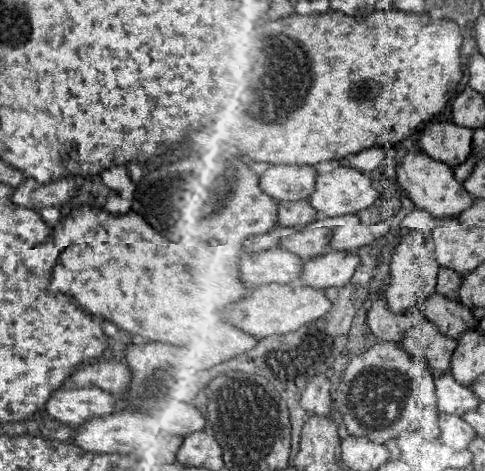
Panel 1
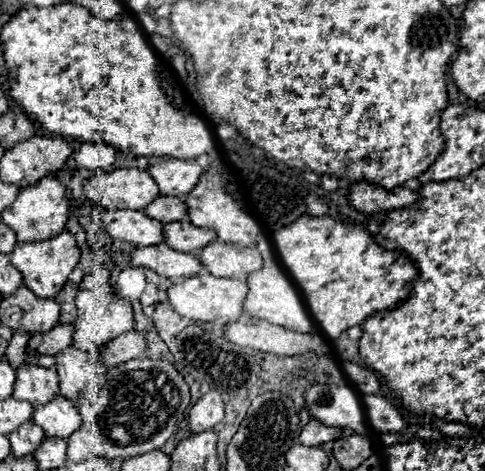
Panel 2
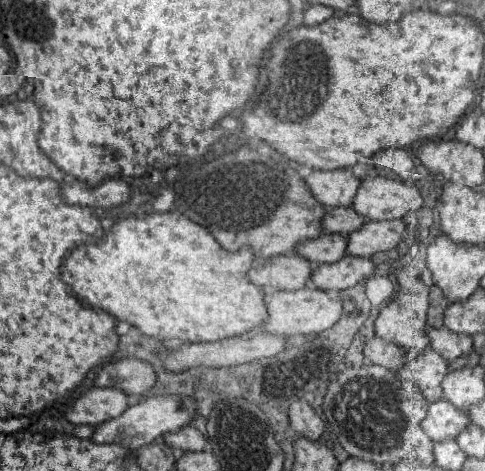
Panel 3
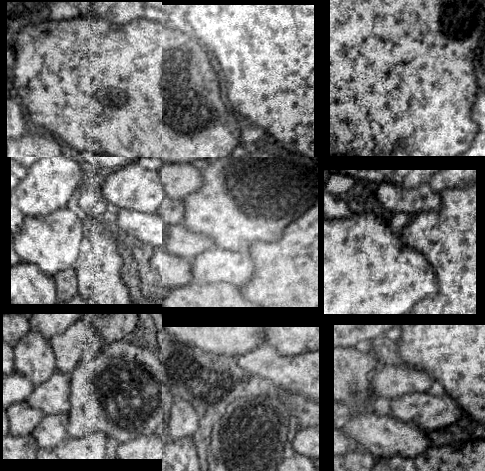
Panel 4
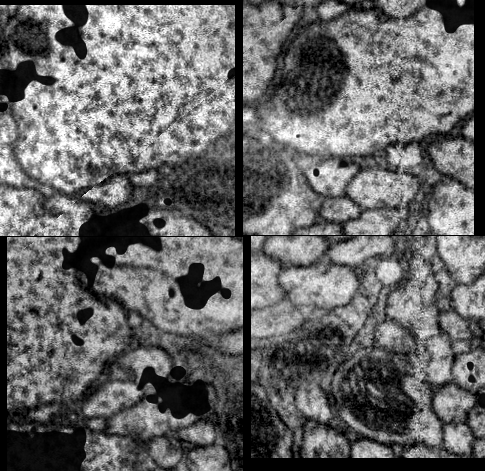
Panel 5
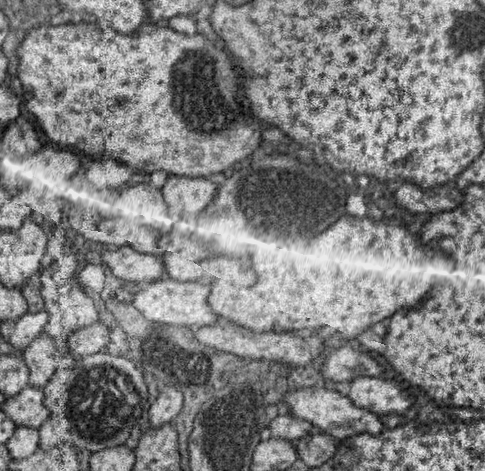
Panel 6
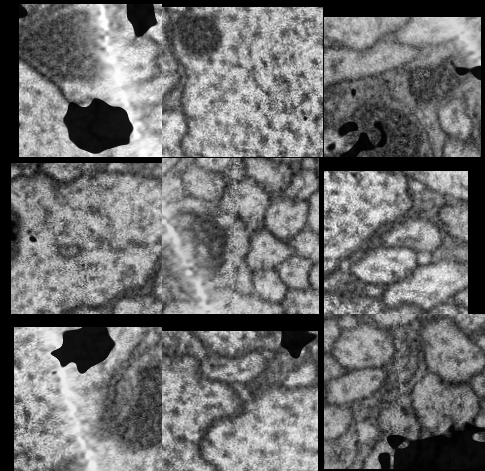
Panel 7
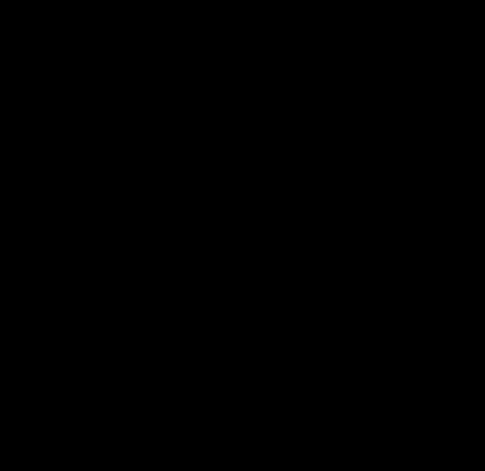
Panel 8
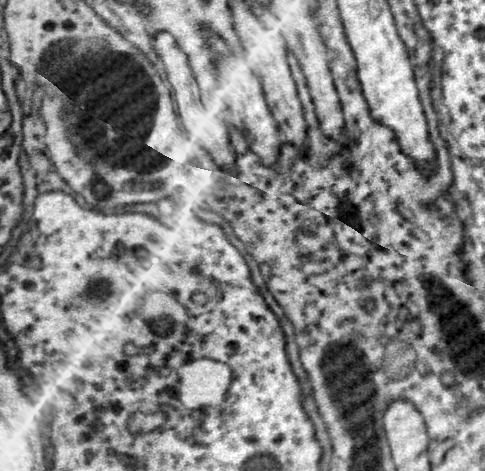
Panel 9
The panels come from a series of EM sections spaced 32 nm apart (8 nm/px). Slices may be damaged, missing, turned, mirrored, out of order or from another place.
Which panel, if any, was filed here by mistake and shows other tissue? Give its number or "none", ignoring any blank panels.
9

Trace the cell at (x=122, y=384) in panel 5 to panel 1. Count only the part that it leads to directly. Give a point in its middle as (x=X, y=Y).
(x=76, y=406)

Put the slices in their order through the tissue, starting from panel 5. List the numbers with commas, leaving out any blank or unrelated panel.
5, 2, 3, 6, 7, 4, 1

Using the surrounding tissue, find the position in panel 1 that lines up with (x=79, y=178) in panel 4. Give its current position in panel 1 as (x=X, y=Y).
(x=402, y=182)

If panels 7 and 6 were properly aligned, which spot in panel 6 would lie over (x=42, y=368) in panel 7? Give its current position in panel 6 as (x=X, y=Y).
(x=322, y=45)

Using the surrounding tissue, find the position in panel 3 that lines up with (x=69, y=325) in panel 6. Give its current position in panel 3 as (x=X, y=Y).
(x=402, y=335)

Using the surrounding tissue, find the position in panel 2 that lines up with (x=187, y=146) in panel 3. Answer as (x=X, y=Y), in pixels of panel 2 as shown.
(x=295, y=149)

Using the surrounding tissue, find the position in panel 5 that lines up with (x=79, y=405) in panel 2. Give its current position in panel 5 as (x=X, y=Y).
(x=431, y=389)

